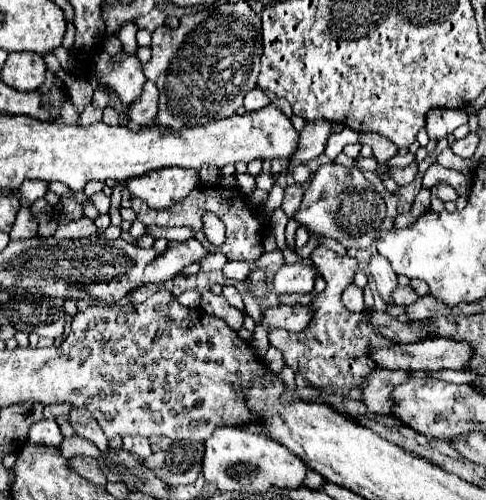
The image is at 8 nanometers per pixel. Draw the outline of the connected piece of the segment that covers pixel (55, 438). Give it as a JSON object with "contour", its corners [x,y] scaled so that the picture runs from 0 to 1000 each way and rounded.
{"contour":[[[84,840],[60,860],[56,884],[88,884],[88,892],[121,892],[130,884],[130,868],[113,840]]]}

